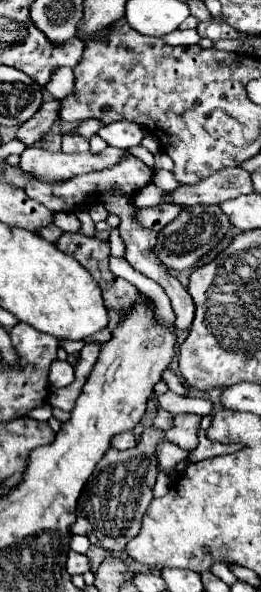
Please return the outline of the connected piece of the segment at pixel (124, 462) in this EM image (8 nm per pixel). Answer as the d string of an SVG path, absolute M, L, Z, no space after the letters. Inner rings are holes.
M179 413L173 417L173 427L163 431L157 427L147 427L135 449L127 449L117 453L117 449L109 449L105 457L99 461L93 477L85 485L79 501L77 501L77 521L71 525L75 535L87 535L91 545L103 547L107 551L123 551L125 545L141 531L141 519L153 501L153 485L159 473L157 463L157 447L163 441L175 443L185 449L197 447L197 425L189 425L189 413Z

